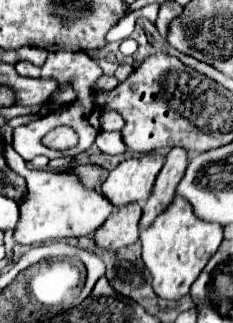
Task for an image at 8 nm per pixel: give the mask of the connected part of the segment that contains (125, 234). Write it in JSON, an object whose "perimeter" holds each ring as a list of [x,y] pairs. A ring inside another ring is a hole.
{"perimeter":[[[123,206],[123,210],[115,210],[107,222],[93,234],[93,242],[99,248],[119,250],[131,246],[131,242],[139,240],[139,218],[141,206]]]}

